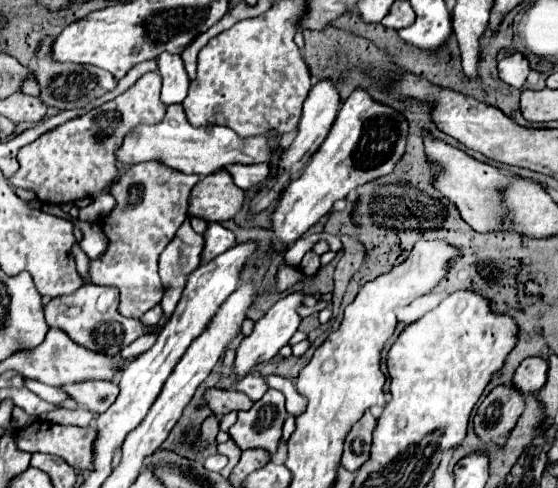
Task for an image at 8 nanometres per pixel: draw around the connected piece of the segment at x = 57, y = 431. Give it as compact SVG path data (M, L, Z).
M36 420L30 426L18 430L16 434L16 446L18 450L24 452L42 452L42 454L52 454L52 456L60 456L64 462L68 462L72 468L76 468L78 472L82 470L94 470L94 440L96 440L98 432L96 428L76 428L76 426L58 426L52 422L44 422L44 420Z

